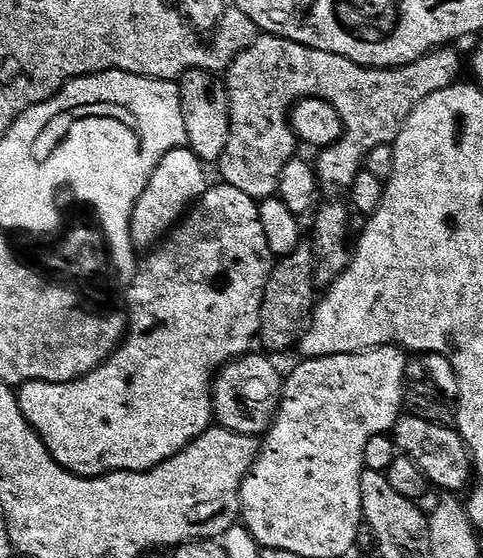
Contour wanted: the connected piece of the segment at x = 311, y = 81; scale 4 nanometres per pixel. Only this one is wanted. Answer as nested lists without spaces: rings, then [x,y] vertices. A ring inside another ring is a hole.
[[[263,34],[252,46],[244,49],[240,57],[230,66],[226,73],[227,91],[230,103],[230,129],[228,145],[218,162],[221,180],[240,189],[255,201],[273,198],[277,192],[280,173],[288,161],[295,158],[299,142],[294,138],[290,127],[289,116],[292,107],[302,99],[327,100],[332,109],[340,113],[342,137],[336,145],[325,148],[316,159],[316,170],[321,190],[349,192],[350,186],[366,165],[368,153],[393,145],[404,129],[406,119],[432,93],[450,87],[459,82],[462,75],[462,55],[457,46],[437,47],[429,51],[423,59],[418,59],[406,67],[362,67],[359,63],[348,61],[336,53],[324,53],[320,49],[305,47],[293,43],[291,39],[277,39],[274,35]]]

